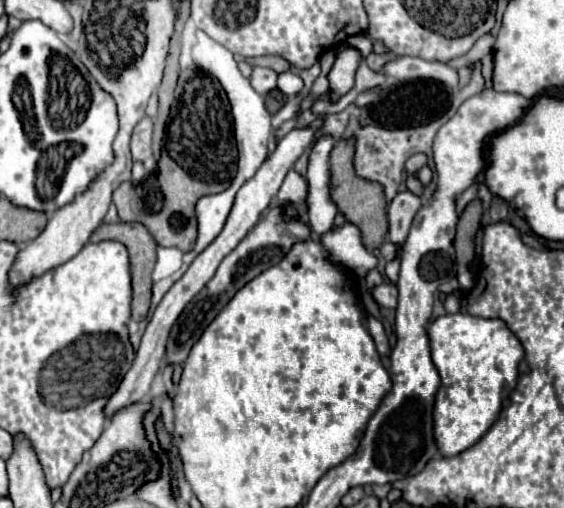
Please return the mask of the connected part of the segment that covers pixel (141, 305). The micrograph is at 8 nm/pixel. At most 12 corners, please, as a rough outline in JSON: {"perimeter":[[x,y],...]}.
{"perimeter":[[101,223],[91,241],[121,241],[131,257],[133,321],[151,299],[155,241],[141,223]]}

